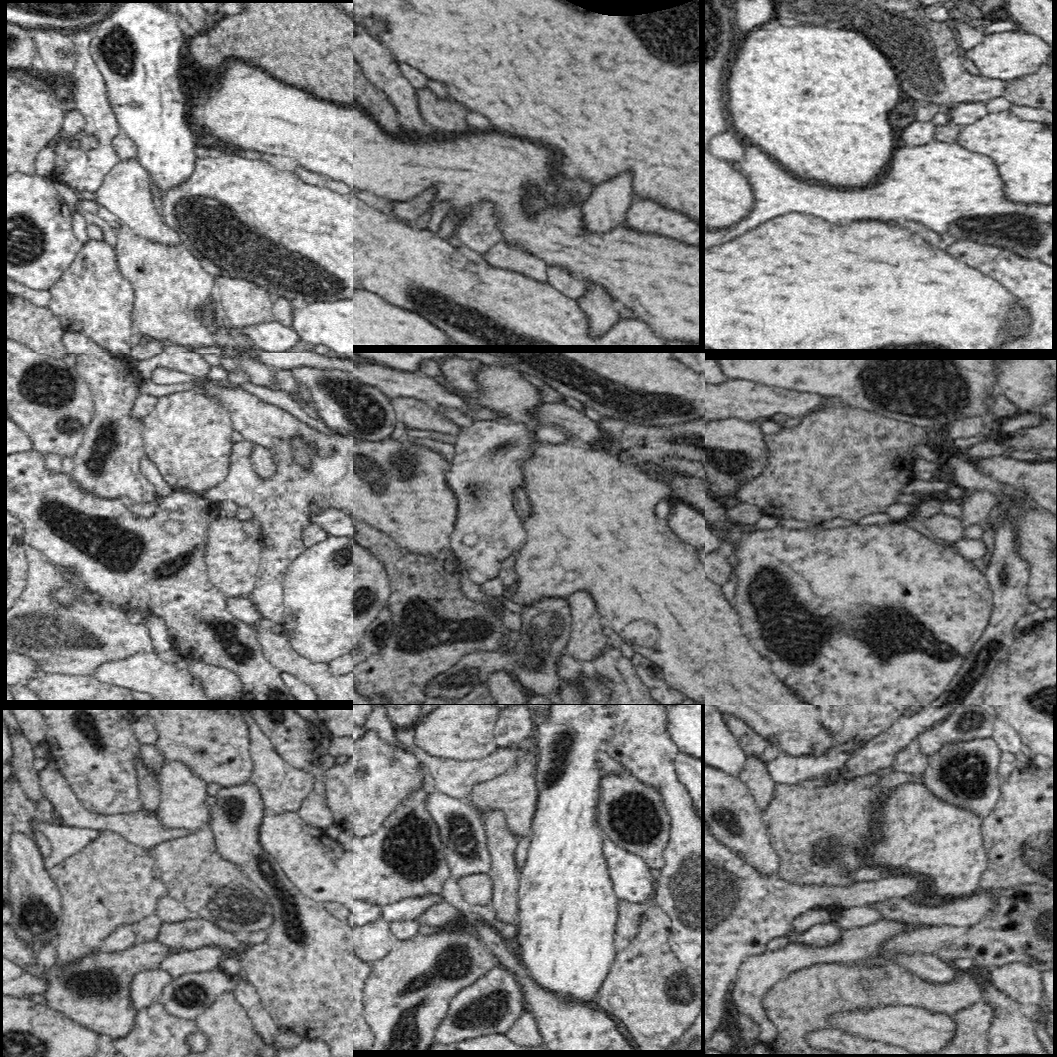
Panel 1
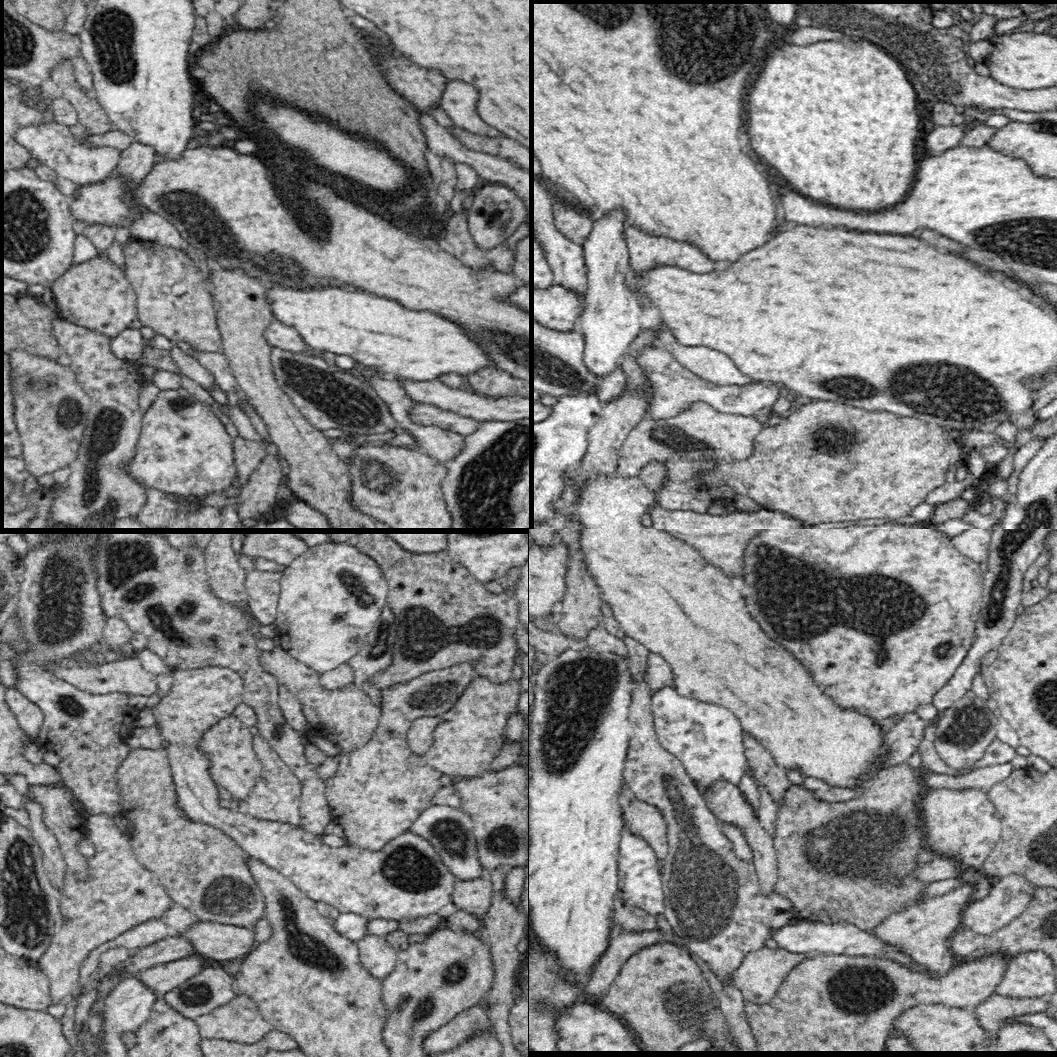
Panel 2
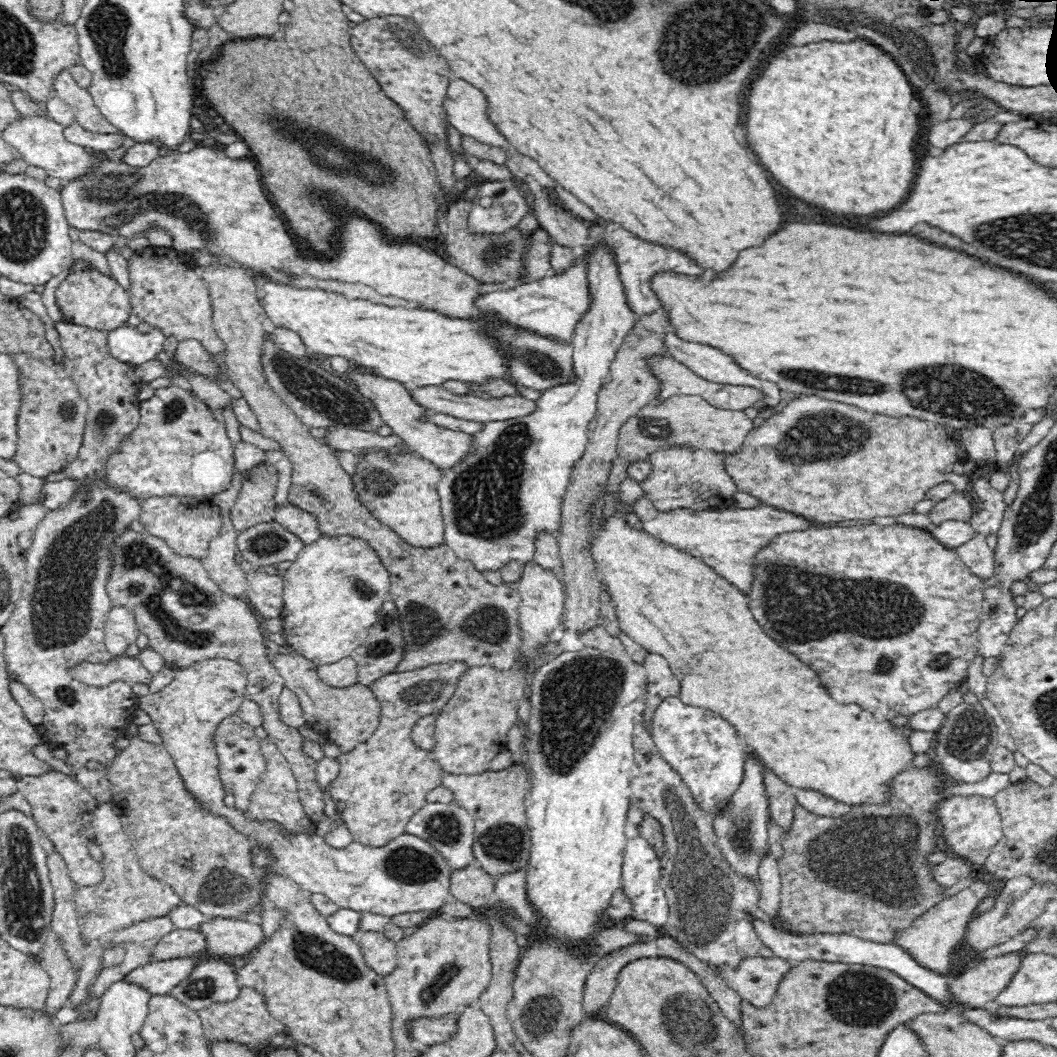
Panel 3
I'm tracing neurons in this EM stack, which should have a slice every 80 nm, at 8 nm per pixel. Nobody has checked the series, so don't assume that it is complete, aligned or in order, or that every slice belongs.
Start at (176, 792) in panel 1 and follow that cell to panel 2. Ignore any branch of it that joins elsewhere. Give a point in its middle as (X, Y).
(407, 879)

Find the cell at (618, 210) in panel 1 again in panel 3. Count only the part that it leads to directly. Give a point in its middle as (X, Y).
(494, 502)

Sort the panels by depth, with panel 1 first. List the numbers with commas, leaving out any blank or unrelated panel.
1, 2, 3

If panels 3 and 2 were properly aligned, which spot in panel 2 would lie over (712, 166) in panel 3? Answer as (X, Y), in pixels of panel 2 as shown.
(717, 170)

